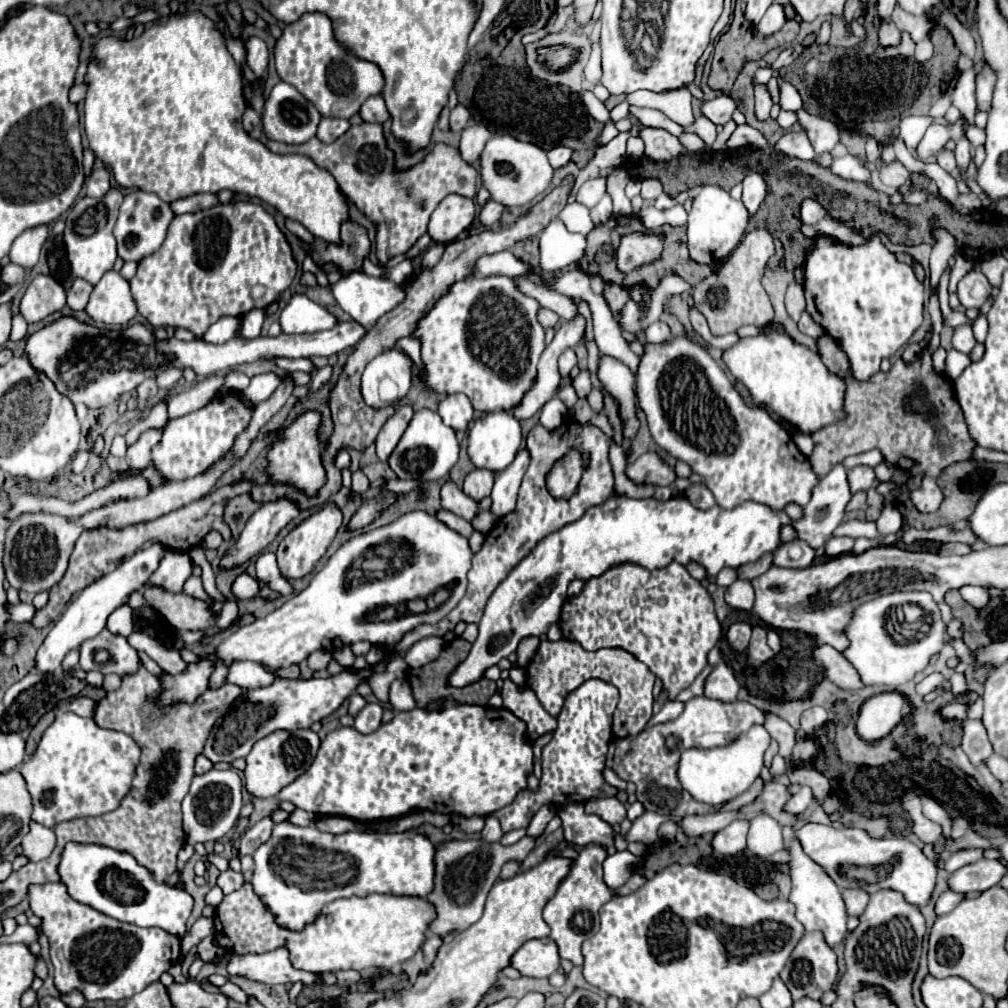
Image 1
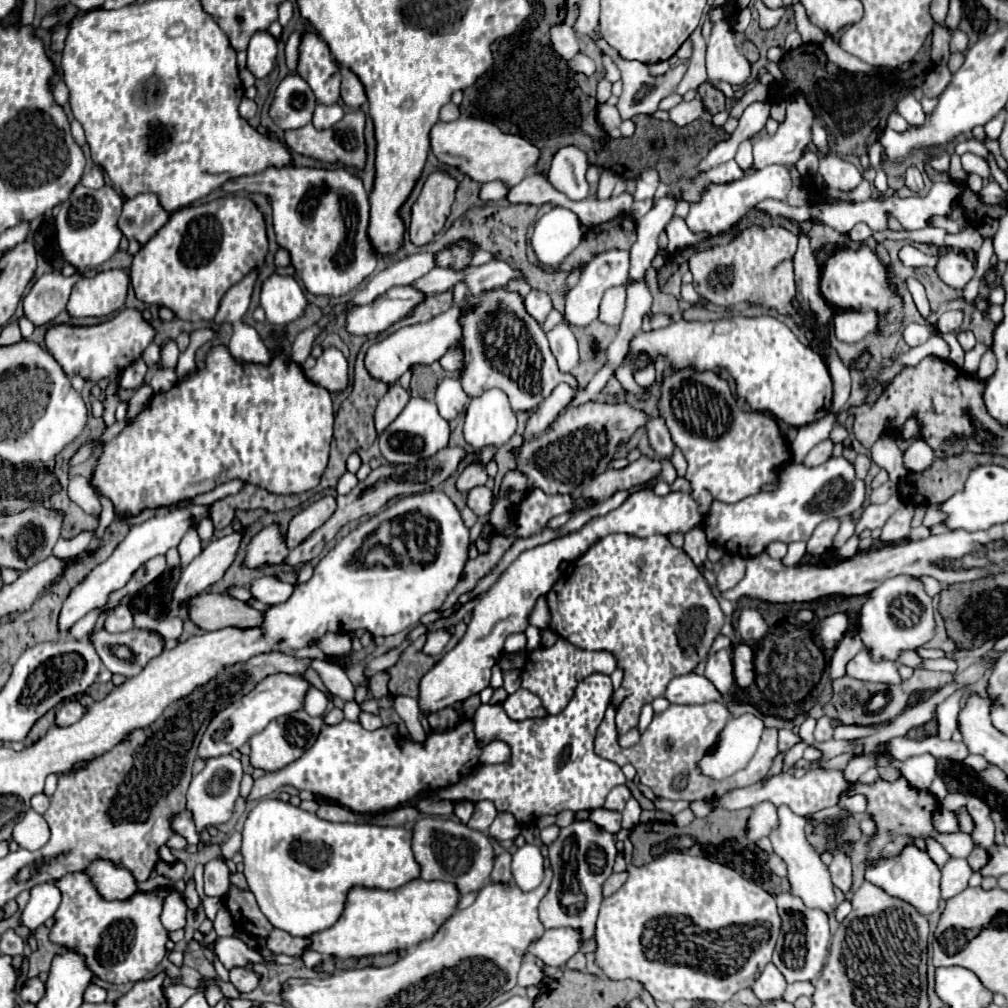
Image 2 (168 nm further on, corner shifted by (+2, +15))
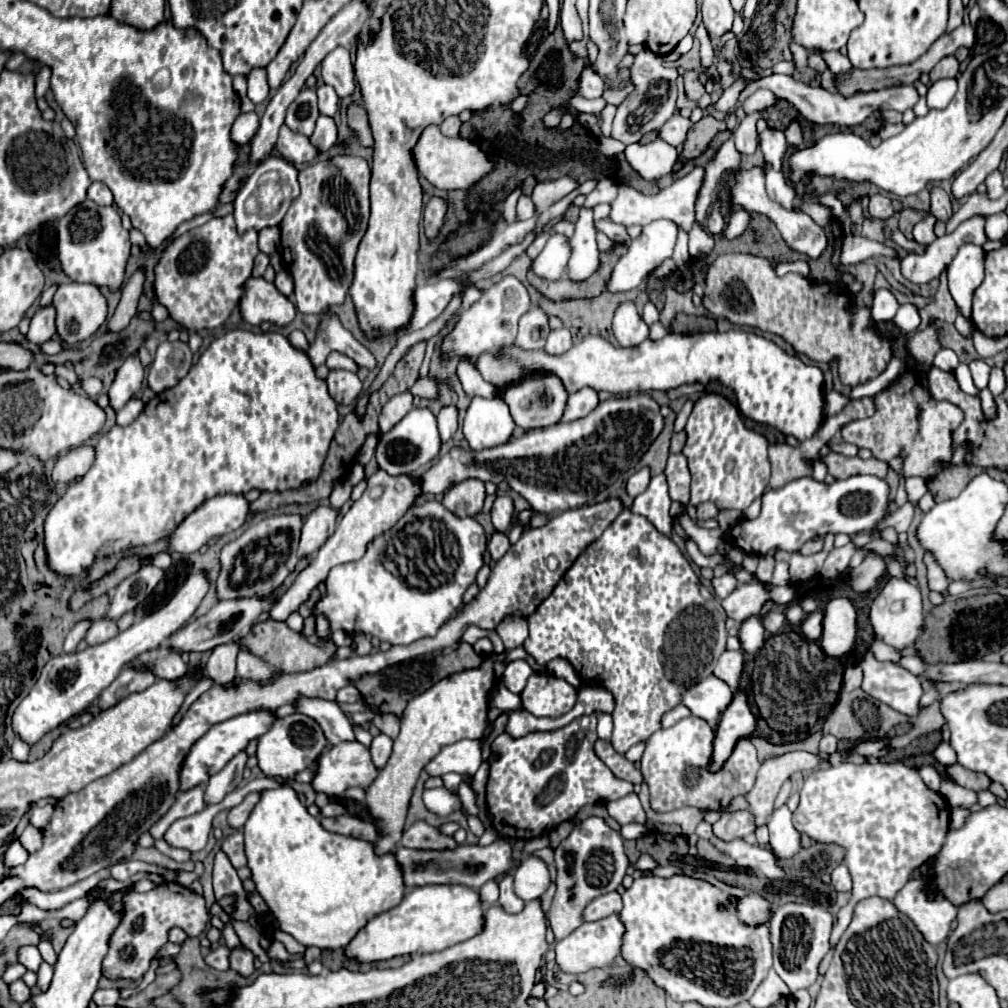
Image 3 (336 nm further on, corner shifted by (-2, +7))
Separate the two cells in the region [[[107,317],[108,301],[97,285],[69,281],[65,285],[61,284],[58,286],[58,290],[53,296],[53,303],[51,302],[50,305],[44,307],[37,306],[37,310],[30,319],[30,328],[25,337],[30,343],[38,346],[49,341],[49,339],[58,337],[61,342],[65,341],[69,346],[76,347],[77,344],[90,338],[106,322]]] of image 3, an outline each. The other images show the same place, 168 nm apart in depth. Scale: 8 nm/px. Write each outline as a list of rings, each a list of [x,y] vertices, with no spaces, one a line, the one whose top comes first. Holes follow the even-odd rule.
[[[69,281],[59,285],[53,296],[53,305],[56,309],[56,337],[71,347],[90,338],[108,317],[108,301],[100,288],[93,284]]]
[[[53,303],[44,307],[37,306],[37,310],[30,319],[30,328],[25,337],[30,343],[39,346],[49,339],[55,339],[56,334],[56,309]]]

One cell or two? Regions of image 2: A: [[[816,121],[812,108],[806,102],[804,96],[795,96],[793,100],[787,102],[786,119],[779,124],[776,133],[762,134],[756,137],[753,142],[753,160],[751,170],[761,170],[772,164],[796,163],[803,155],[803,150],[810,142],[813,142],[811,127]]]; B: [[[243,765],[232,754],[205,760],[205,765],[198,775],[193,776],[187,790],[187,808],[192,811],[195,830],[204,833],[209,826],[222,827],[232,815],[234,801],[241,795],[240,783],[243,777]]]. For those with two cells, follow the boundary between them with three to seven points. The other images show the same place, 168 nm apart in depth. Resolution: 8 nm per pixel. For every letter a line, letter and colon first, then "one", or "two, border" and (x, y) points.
A: one
B: one

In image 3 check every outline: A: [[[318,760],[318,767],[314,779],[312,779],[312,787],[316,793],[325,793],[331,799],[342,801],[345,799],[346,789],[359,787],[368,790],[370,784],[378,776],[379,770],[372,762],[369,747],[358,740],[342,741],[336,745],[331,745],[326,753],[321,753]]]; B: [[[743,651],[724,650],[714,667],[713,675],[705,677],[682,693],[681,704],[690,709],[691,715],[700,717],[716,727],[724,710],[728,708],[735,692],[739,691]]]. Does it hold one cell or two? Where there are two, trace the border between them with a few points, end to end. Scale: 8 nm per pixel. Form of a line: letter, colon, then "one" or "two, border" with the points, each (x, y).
A: one
B: two, border (713, 675), (723, 680), (734, 692)

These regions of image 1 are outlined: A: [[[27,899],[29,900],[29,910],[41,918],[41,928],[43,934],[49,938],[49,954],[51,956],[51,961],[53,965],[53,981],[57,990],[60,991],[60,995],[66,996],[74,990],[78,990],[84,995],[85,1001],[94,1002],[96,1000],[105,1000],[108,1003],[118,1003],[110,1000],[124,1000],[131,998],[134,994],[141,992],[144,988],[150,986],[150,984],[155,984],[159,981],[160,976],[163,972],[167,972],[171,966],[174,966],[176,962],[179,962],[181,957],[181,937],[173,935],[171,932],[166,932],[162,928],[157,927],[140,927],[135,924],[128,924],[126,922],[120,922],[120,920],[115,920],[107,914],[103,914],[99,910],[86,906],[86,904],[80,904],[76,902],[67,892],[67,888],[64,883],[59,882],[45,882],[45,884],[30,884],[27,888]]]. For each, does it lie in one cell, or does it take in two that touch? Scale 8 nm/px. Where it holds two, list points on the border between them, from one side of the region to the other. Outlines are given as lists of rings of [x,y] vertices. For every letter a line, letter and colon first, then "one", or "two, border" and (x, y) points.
A: one

